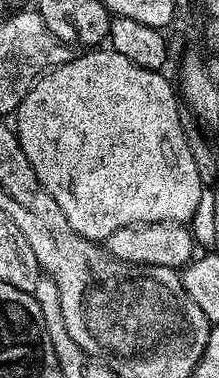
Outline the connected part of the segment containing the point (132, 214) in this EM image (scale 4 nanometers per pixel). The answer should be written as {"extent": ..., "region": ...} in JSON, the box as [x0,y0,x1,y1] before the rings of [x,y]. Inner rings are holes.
{"extent":[16,48,202,243],"region":[[[94,48],[89,52],[79,53],[70,62],[43,74],[28,92],[28,96],[24,96],[24,100],[18,105],[16,133],[20,148],[24,152],[24,156],[28,156],[28,164],[32,164],[42,187],[50,193],[52,200],[56,200],[56,204],[60,204],[64,216],[68,216],[68,224],[72,224],[72,228],[76,228],[76,232],[80,232],[80,236],[101,243],[110,238],[112,232],[116,232],[119,228],[140,226],[147,222],[186,224],[191,221],[189,218],[197,212],[198,205],[202,202],[202,174],[198,171],[201,170],[200,164],[194,158],[188,130],[182,127],[182,118],[178,115],[179,95],[176,93],[175,87],[174,90],[170,87],[170,82],[164,75],[165,73],[157,70],[140,68],[136,64],[132,64],[132,60],[120,56],[112,48]]]}

